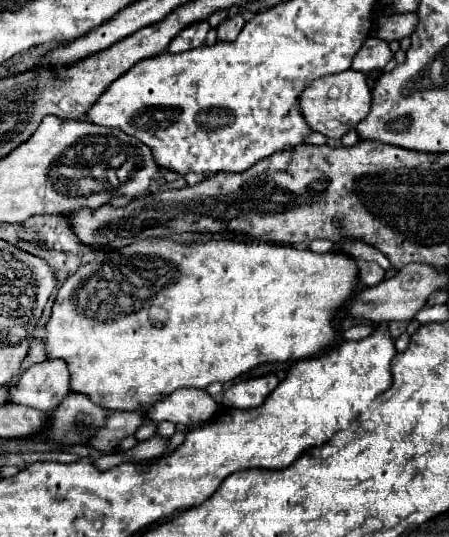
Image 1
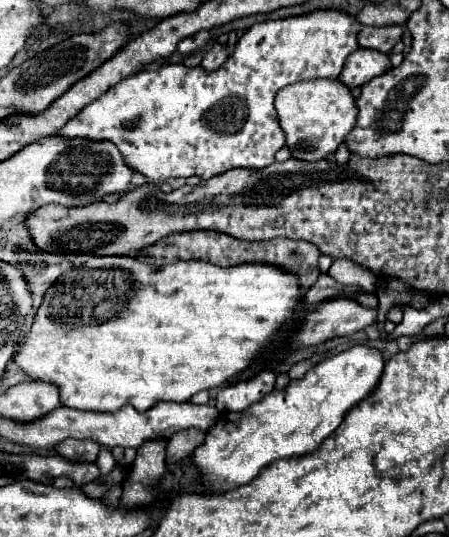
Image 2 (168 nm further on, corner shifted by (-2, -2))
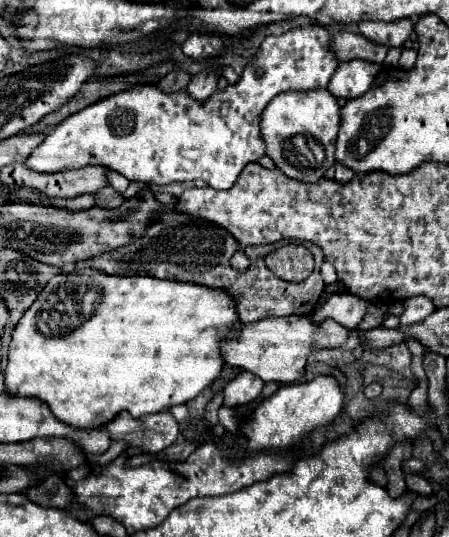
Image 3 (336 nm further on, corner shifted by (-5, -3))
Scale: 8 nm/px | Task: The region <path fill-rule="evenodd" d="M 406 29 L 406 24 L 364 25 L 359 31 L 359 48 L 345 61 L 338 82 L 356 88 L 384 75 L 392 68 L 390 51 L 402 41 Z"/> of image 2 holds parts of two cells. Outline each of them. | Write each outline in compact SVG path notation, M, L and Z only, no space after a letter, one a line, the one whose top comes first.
M406 24L364 25L359 31L359 48L374 49L390 54L394 45L402 41L406 29L408 29Z
M358 48L344 63L338 82L350 88L362 87L370 79L384 75L391 69L389 54L374 49Z

